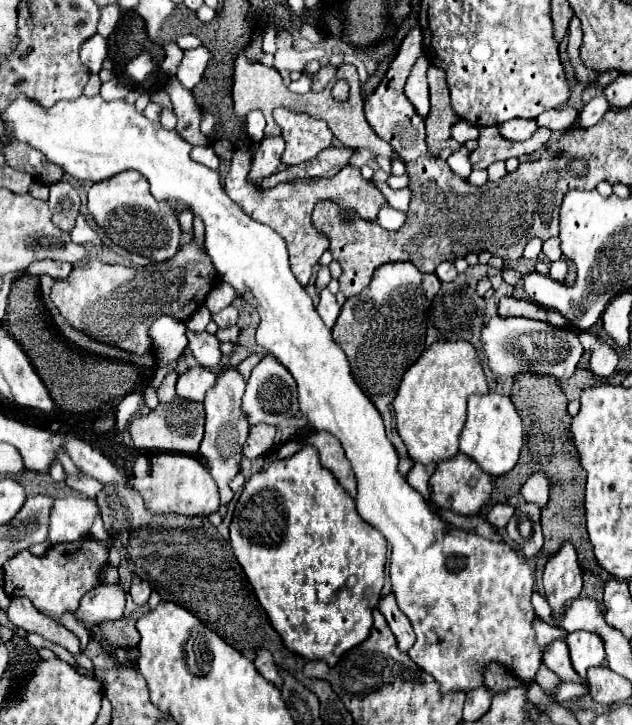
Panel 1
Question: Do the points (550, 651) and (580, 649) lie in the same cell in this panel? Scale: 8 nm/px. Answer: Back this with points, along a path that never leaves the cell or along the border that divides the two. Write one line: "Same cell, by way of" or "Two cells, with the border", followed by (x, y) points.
Two cells, with the border (565, 641), (569, 647), (572, 667), (575, 668), (575, 672), (583, 680), (586, 680)

